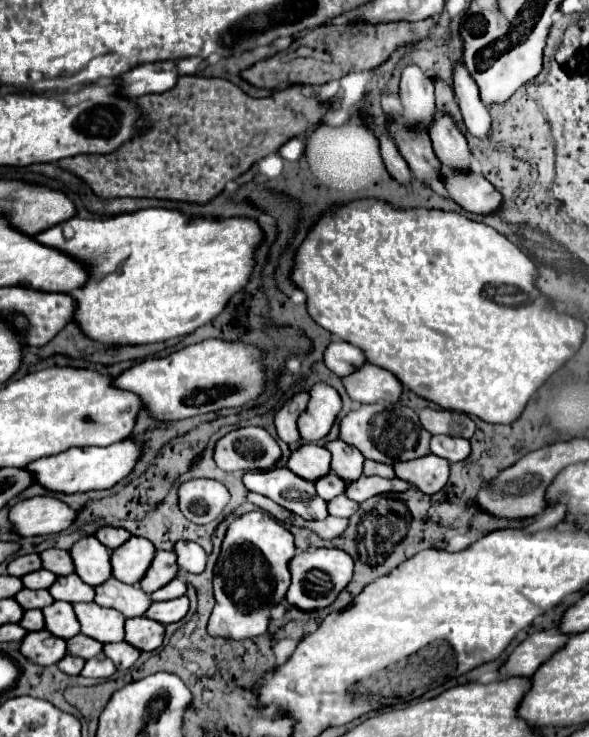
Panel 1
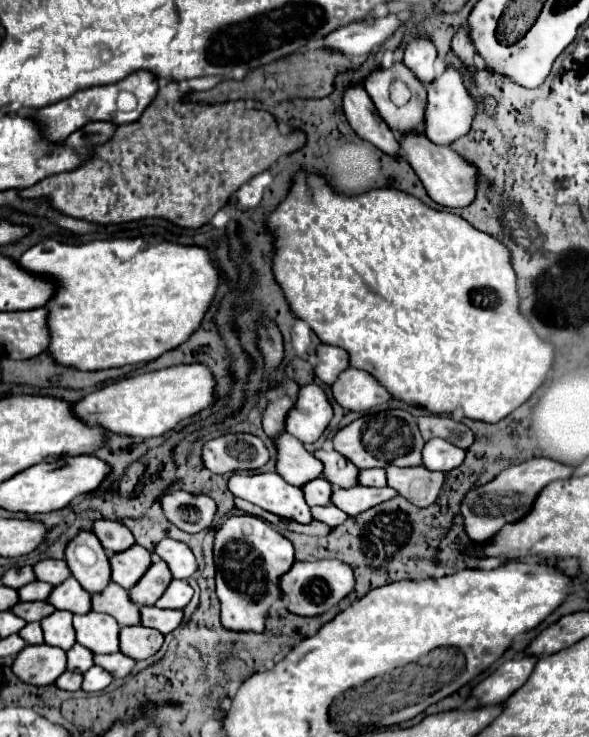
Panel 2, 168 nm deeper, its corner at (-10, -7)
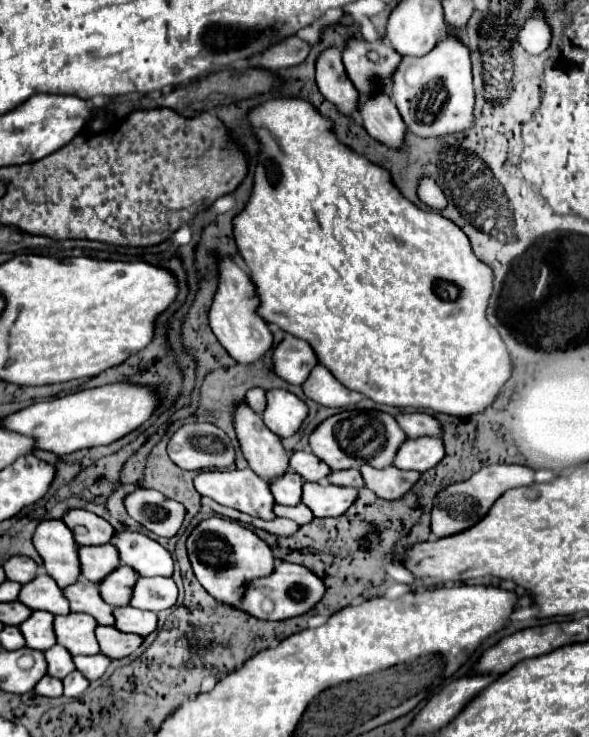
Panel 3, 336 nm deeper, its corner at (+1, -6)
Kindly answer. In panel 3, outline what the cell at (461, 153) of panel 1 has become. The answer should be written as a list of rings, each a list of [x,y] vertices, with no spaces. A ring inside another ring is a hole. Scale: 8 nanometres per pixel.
[[[445,38],[427,56],[405,56],[401,68],[393,74],[393,100],[409,132],[429,138],[465,132],[475,126],[475,90],[471,58],[465,44],[457,38]]]

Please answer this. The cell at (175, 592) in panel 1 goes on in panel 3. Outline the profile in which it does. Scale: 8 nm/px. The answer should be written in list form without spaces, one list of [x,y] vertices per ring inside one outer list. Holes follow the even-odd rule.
[[[139,578],[133,588],[131,606],[139,610],[161,612],[177,602],[177,586],[173,578]]]

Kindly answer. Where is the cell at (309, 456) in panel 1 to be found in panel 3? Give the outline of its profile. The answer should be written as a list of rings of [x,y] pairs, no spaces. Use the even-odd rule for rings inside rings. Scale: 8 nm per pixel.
[[[241,402],[235,414],[235,430],[249,468],[263,480],[277,480],[289,470],[289,452],[283,448],[281,438],[273,434],[263,424],[263,418],[249,410],[245,402]]]

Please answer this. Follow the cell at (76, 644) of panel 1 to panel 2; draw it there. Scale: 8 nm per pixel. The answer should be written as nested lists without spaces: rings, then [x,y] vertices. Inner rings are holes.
[[[72,645],[72,649],[66,651],[66,659],[68,659],[68,665],[66,665],[66,671],[72,671],[72,673],[84,673],[88,671],[94,661],[92,661],[92,651],[88,651],[86,647],[82,645]]]

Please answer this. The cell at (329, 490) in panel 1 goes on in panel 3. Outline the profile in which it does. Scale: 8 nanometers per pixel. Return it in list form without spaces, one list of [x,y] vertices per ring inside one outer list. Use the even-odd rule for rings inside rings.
[[[287,472],[285,478],[277,478],[275,482],[269,484],[273,488],[273,496],[277,504],[285,506],[297,506],[301,504],[301,492],[303,492],[303,478],[297,476],[295,472]]]

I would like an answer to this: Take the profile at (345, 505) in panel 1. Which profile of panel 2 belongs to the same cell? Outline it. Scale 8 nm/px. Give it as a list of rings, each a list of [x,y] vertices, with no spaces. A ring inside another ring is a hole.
[[[326,505],[326,507],[312,507],[312,519],[326,523],[328,527],[336,527],[340,523],[344,523],[348,519],[346,513],[342,513],[338,507],[334,505]]]

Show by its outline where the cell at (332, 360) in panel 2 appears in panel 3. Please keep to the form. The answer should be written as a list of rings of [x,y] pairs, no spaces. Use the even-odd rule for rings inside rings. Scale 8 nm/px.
[[[285,336],[285,340],[273,350],[275,372],[291,384],[303,384],[309,378],[309,372],[319,364],[315,350],[309,342]]]

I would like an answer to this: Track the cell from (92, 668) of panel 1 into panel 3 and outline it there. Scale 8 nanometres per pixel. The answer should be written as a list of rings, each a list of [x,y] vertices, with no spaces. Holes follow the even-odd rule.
[[[73,670],[69,676],[63,678],[63,686],[65,686],[65,692],[63,692],[65,696],[77,698],[77,696],[81,696],[87,690],[89,680],[79,670]]]

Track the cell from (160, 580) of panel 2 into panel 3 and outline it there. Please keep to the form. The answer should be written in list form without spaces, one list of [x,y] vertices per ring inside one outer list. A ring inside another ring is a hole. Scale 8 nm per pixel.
[[[119,566],[115,572],[111,572],[101,584],[101,596],[111,606],[127,606],[133,596],[133,586],[139,580],[139,572],[129,566]]]

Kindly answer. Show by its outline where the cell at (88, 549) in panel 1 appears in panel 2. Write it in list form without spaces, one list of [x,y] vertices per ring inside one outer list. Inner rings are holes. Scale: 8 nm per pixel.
[[[80,531],[74,539],[70,539],[64,549],[64,559],[70,573],[88,593],[98,593],[110,583],[108,555],[94,533]]]

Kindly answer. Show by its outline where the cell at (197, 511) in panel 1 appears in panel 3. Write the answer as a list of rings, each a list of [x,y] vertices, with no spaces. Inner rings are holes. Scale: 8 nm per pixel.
[[[139,488],[125,498],[127,512],[147,530],[163,538],[173,538],[185,520],[185,506],[161,496],[157,490]]]

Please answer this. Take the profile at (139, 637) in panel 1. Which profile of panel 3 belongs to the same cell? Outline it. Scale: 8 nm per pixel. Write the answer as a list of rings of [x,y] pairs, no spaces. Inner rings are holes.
[[[97,626],[95,634],[101,652],[109,658],[125,658],[133,654],[143,642],[139,634],[125,634],[113,626]]]

